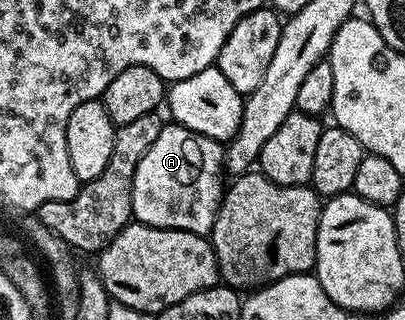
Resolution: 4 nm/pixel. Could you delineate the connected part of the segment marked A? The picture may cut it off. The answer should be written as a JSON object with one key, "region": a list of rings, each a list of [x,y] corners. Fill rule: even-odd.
{"region":[[[175,121],[169,122],[162,133],[158,133],[158,141],[146,149],[146,157],[138,161],[132,186],[133,220],[158,229],[178,229],[207,236],[226,190],[225,184],[220,184],[224,153],[225,148],[217,140],[194,133]]]}

